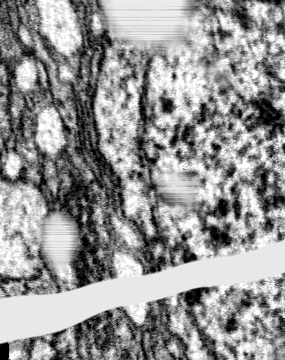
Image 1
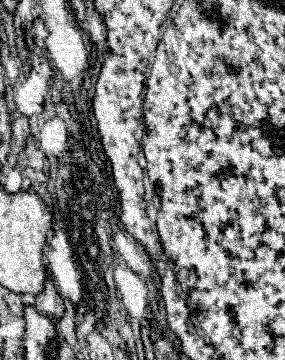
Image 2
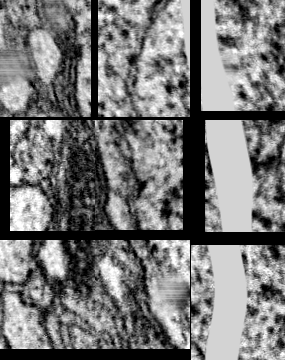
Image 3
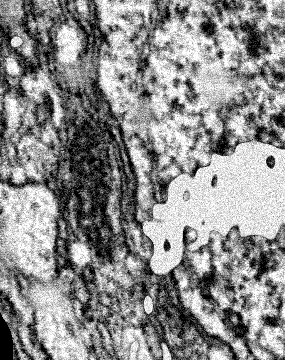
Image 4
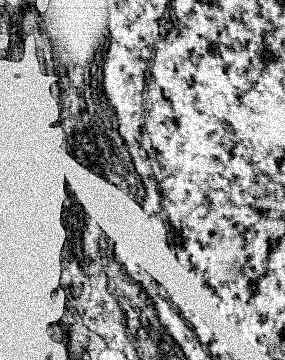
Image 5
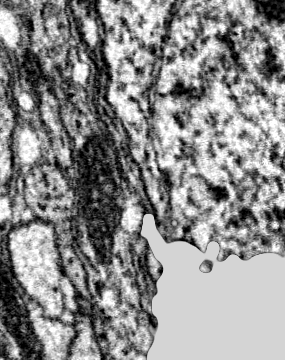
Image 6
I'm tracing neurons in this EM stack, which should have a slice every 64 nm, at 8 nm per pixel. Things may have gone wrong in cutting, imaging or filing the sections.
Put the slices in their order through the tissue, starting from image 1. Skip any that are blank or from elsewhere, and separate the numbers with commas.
1, 2, 3, 4, 5, 6

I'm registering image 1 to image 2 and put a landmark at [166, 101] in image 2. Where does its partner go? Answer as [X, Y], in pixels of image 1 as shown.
[165, 95]

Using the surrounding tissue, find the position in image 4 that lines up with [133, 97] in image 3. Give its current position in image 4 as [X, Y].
[144, 81]

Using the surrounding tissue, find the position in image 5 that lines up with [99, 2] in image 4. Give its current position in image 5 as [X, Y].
[113, 7]

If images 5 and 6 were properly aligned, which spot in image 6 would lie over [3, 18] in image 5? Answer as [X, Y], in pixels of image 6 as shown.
[0, 51]

